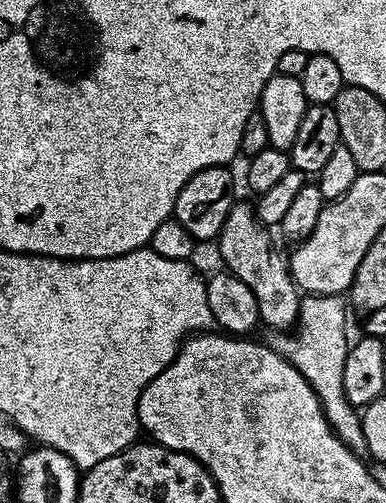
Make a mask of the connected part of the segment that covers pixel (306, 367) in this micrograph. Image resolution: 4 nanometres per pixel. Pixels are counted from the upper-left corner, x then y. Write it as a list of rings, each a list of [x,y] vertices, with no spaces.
[[[307,295],[299,305],[299,321],[297,336],[287,333],[279,333],[274,336],[273,346],[279,355],[287,356],[287,360],[309,381],[313,393],[321,401],[325,417],[329,425],[335,430],[335,436],[345,443],[349,450],[363,457],[367,455],[367,446],[363,444],[363,434],[359,424],[360,412],[347,402],[345,397],[345,357],[349,346],[347,339],[347,311],[349,303],[343,295],[330,297],[318,297]]]

